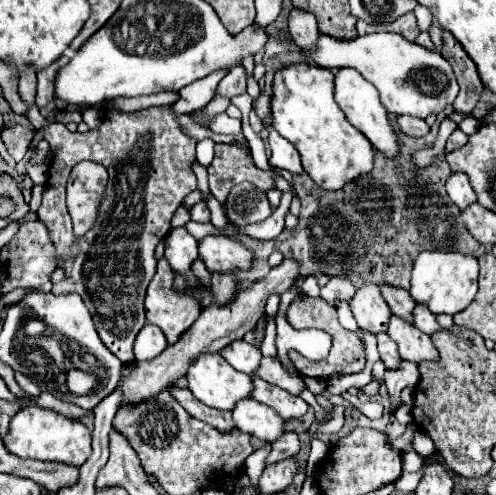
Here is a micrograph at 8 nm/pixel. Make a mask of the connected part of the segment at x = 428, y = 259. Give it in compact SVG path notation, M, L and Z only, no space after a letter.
M423 250L413 264L411 296L415 302L425 302L433 314L457 314L465 310L477 294L479 260L473 254L457 250Z

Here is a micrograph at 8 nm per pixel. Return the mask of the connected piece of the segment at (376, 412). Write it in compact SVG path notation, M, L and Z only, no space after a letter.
M343 392L341 396L343 396L345 400L349 400L349 402L351 402L355 408L360 410L361 413L371 420L379 419L383 414L384 407L376 401L362 403L359 402L359 398L357 398L357 396L351 396L351 394L347 394L347 392Z

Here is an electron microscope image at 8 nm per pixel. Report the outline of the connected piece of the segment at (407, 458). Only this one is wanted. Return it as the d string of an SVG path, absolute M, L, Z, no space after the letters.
M415 450L403 452L403 470L417 472L417 470L421 470L421 466L423 466L423 458Z

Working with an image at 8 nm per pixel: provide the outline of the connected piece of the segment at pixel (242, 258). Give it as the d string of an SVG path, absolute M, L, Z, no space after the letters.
M205 236L199 240L199 258L209 272L233 272L237 268L249 268L253 254L229 236Z

